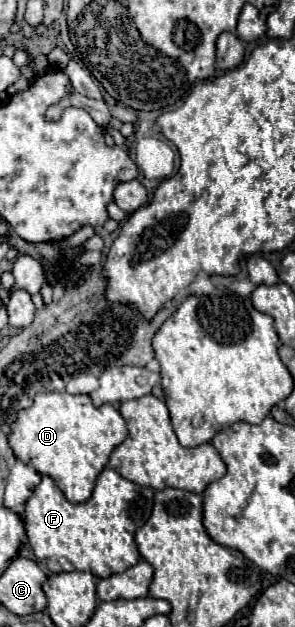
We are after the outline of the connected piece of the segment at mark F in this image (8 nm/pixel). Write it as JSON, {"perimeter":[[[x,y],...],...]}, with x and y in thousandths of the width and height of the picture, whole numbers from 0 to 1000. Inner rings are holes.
{"perimeter":[[[363,745],[329,761],[308,796],[254,805],[220,796],[173,761],[146,758],[112,793],[85,802],[78,818],[92,856],[125,898],[159,901],[173,914],[302,911],[329,923],[431,911],[478,892],[458,869],[458,847],[505,828],[519,789],[525,783],[512,777],[444,770]]]}

